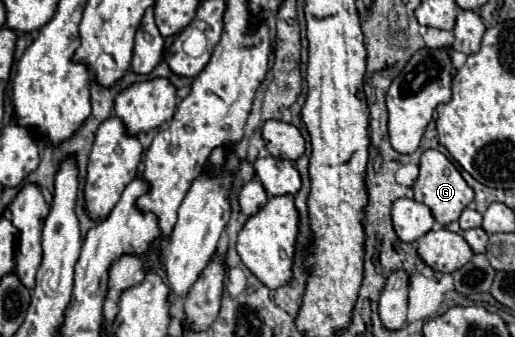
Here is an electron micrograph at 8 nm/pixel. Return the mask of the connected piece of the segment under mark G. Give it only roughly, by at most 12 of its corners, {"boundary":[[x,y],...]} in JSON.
{"boundary":[[439,150],[421,156],[415,200],[441,226],[457,220],[473,190]]}

